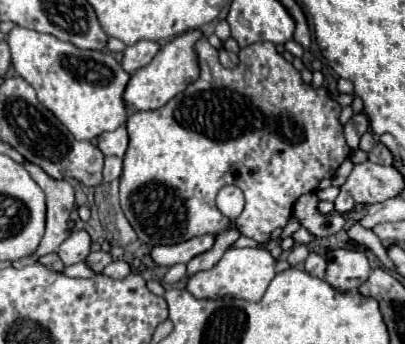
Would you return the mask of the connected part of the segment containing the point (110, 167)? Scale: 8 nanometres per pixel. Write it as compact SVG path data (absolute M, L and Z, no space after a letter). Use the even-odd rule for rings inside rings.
M105 156L105 168L103 168L103 180L113 182L123 172L123 160L117 156Z

